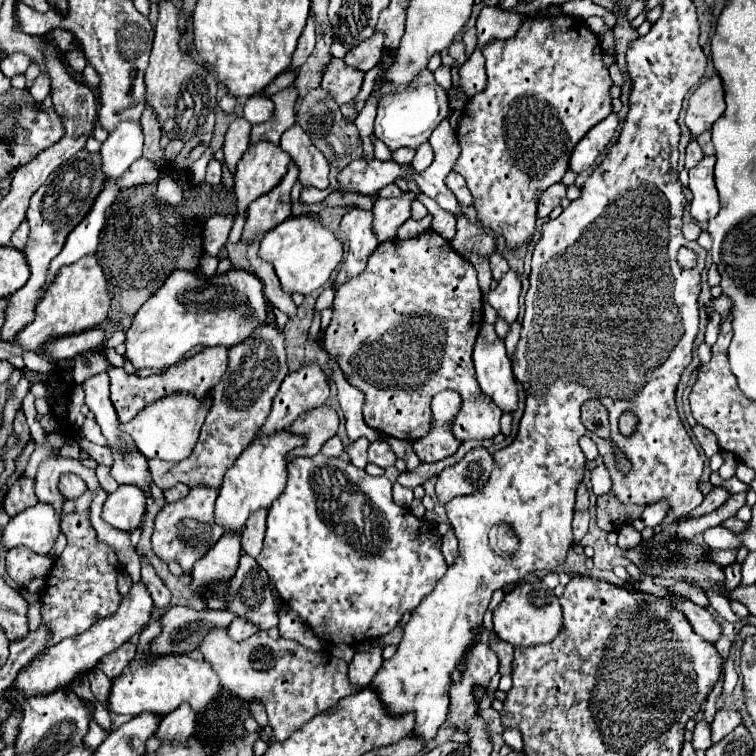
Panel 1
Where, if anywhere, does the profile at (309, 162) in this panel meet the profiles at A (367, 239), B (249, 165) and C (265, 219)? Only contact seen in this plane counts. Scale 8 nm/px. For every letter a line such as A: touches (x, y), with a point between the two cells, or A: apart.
A: apart
B: touches (285, 151)
C: touches (298, 168)

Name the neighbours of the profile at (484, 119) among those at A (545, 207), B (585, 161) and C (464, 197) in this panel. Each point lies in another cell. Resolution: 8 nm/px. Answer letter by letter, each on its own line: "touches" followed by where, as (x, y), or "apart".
A: touches (540, 196)
B: touches (582, 138)
C: touches (465, 184)

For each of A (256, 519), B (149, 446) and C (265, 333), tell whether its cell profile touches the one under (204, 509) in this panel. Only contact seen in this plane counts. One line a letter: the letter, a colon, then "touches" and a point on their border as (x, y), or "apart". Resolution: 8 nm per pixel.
A: apart
B: apart
C: touches (204, 485)

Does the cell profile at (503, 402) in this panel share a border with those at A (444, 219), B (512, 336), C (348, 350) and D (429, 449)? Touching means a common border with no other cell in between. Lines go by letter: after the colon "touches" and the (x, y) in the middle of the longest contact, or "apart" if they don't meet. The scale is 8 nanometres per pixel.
A: apart
B: touches (505, 348)
C: touches (475, 374)
D: apart

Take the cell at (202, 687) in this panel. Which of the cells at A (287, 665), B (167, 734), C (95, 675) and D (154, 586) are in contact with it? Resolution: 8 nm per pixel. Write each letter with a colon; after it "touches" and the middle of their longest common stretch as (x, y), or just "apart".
A: touches (215, 674)
B: touches (178, 707)
C: touches (108, 693)
D: apart

